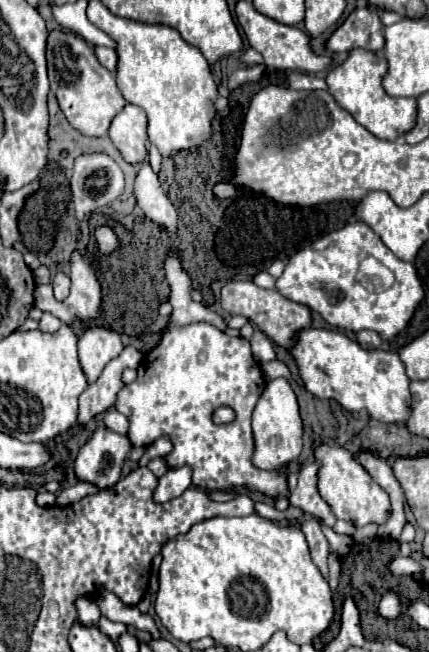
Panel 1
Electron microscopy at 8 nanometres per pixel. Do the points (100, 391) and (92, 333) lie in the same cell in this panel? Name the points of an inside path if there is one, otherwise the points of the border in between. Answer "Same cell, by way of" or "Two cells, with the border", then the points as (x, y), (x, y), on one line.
Two cells, with the border (88, 384), (94, 384), (98, 380), (105, 366), (113, 358), (117, 358), (124, 347)

